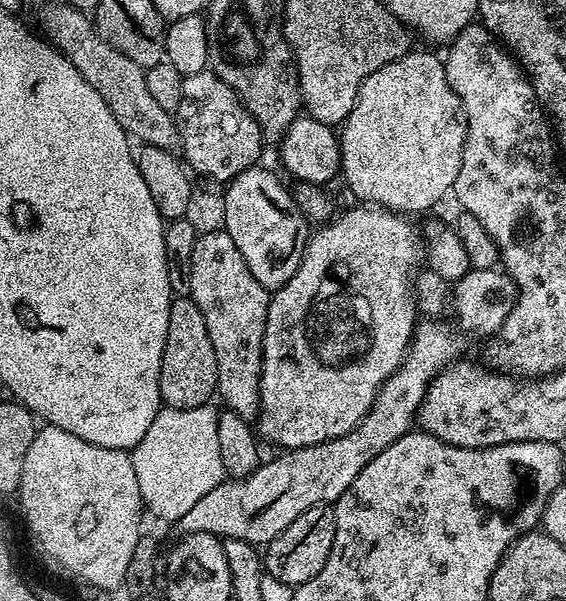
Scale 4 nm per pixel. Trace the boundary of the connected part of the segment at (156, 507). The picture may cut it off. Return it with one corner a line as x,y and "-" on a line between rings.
207,404
196,408
159,410
144,440
136,444
130,459
136,484
144,496
143,504
152,513
181,518
200,496
224,481
220,464
220,443
216,437
219,411

